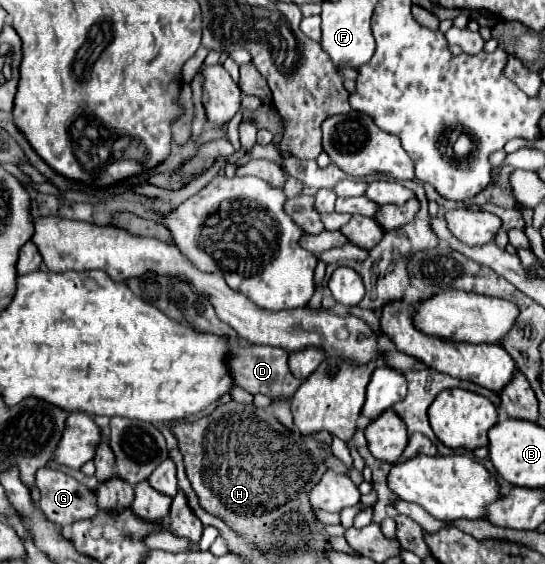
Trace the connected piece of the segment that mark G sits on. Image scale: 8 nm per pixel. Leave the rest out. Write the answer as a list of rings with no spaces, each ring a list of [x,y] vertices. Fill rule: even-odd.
[[[41,468],[37,474],[37,488],[41,492],[41,512],[49,522],[59,526],[71,526],[81,518],[95,518],[99,512],[95,490],[59,470]]]

